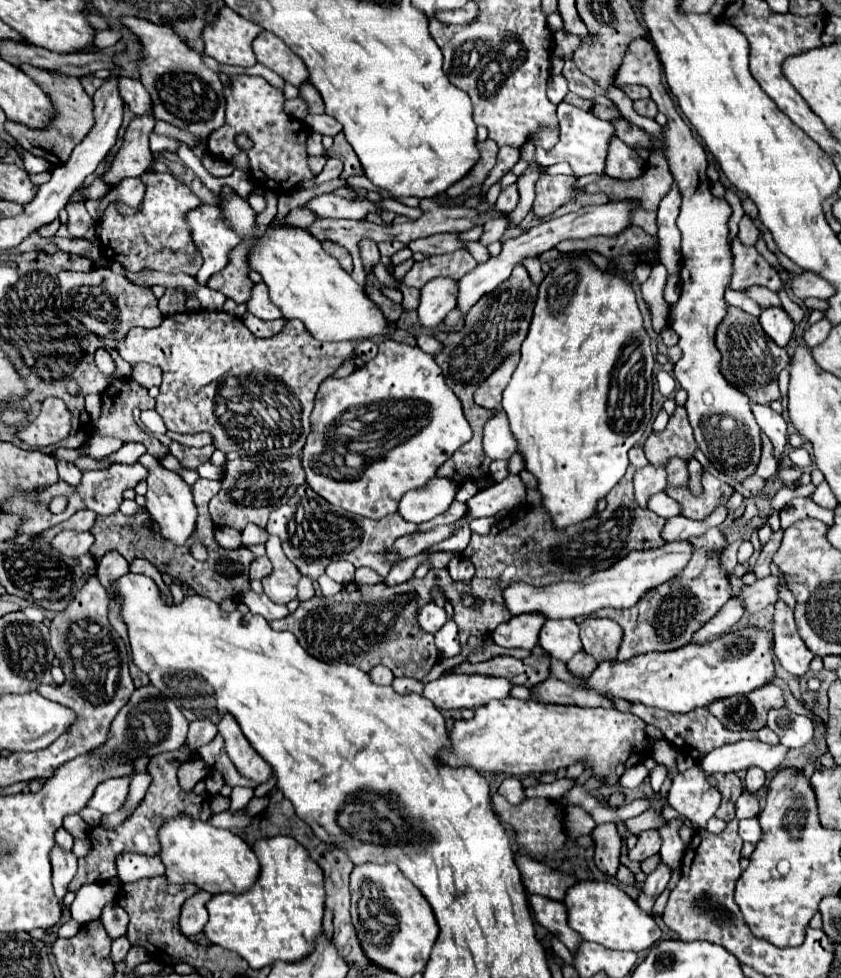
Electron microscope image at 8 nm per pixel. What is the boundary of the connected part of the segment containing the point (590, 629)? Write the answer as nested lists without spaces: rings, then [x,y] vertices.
[[[589,617],[579,623],[579,629],[583,649],[591,653],[597,661],[617,657],[617,649],[623,639],[623,629],[613,619]]]

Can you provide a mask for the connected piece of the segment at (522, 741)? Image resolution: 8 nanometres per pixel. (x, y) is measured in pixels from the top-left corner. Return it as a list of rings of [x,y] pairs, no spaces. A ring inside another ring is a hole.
[[[501,699],[475,709],[471,721],[455,721],[449,741],[451,749],[441,749],[437,761],[449,767],[471,767],[481,775],[525,777],[533,773],[551,773],[585,759],[595,767],[595,775],[605,775],[613,785],[625,769],[643,761],[649,753],[645,721],[633,713],[621,713],[605,707],[545,705],[537,701]]]

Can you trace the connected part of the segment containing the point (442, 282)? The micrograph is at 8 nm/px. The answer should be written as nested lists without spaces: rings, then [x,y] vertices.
[[[449,277],[431,279],[421,289],[421,305],[417,309],[419,325],[429,331],[439,329],[439,325],[455,305],[457,305],[457,283]]]

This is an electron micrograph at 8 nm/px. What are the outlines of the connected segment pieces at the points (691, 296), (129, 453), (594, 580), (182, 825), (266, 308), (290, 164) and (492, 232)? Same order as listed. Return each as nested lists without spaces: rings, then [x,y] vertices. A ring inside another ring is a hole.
[[[639,37],[631,41],[627,55],[623,57],[619,69],[619,75],[615,85],[619,88],[627,85],[645,85],[651,91],[651,99],[657,101],[659,111],[667,115],[667,123],[661,127],[663,139],[639,129],[637,125],[631,125],[627,119],[611,121],[615,127],[617,137],[627,143],[631,149],[643,149],[643,151],[661,151],[669,163],[669,169],[673,173],[673,179],[679,187],[679,193],[683,197],[681,213],[677,217],[677,227],[683,235],[681,249],[683,249],[683,265],[681,265],[681,297],[675,305],[671,305],[671,317],[669,327],[679,335],[679,347],[683,351],[683,357],[675,363],[673,373],[679,381],[679,385],[687,391],[689,399],[685,403],[685,409],[689,413],[689,423],[695,433],[695,441],[699,443],[699,449],[709,457],[709,461],[715,465],[717,471],[731,475],[737,481],[743,481],[745,477],[753,475],[759,457],[761,457],[761,429],[755,423],[755,417],[751,413],[751,401],[737,389],[733,389],[721,375],[719,361],[721,353],[715,347],[715,327],[719,325],[721,317],[727,313],[727,303],[723,299],[725,287],[731,281],[733,273],[733,255],[727,243],[727,221],[731,217],[731,207],[725,199],[719,199],[711,193],[707,181],[705,181],[705,169],[707,169],[707,157],[703,147],[697,143],[697,139],[691,135],[691,129],[685,125],[685,121],[679,117],[679,113],[673,107],[671,97],[667,95],[663,83],[661,83],[661,69],[659,69],[659,57],[653,49],[653,45]]]
[[[125,443],[119,451],[107,455],[103,459],[97,459],[97,461],[109,461],[111,465],[113,463],[127,463],[127,461],[135,463],[137,457],[139,457],[139,453],[145,453],[145,447],[141,443]]]
[[[687,541],[667,543],[659,549],[627,553],[621,561],[617,561],[617,565],[611,565],[609,569],[603,569],[601,573],[593,573],[593,577],[587,577],[581,583],[557,583],[557,585],[547,585],[547,587],[531,587],[525,583],[513,583],[503,591],[503,597],[511,615],[541,613],[547,619],[563,619],[563,617],[573,619],[581,615],[591,615],[597,609],[605,609],[605,607],[625,609],[625,607],[633,607],[649,589],[681,573],[685,565],[691,561],[691,555],[693,555],[693,545],[689,545]]]
[[[175,817],[167,821],[161,831],[161,859],[167,867],[165,877],[169,883],[195,883],[199,889],[209,891],[211,895],[219,893],[245,893],[257,883],[261,865],[253,847],[247,845],[239,835],[211,827],[209,823],[193,821],[189,817]]]
[[[255,283],[253,285],[251,297],[249,297],[249,301],[245,305],[247,305],[249,313],[253,313],[255,317],[261,317],[261,319],[279,319],[279,317],[283,317],[281,311],[269,299],[265,283]]]
[[[231,75],[229,83],[223,85],[223,93],[225,93],[225,125],[221,125],[221,129],[215,129],[209,137],[207,137],[207,145],[209,151],[217,157],[223,157],[225,161],[229,161],[233,155],[239,153],[239,145],[235,143],[235,137],[239,133],[245,133],[251,141],[253,147],[245,151],[245,155],[249,157],[251,163],[251,175],[253,181],[257,183],[257,187],[263,189],[271,189],[277,193],[287,193],[293,187],[301,185],[305,179],[313,179],[313,173],[307,167],[307,151],[305,151],[305,141],[309,135],[309,129],[303,127],[303,123],[299,119],[289,119],[289,115],[283,111],[283,93],[275,87],[271,87],[263,77],[255,77],[255,75]]]
[[[495,219],[495,221],[489,221],[489,223],[483,227],[483,235],[481,235],[479,243],[487,247],[489,243],[495,243],[495,241],[499,241],[499,239],[503,237],[505,229],[507,229],[507,223],[505,223],[503,219]]]

